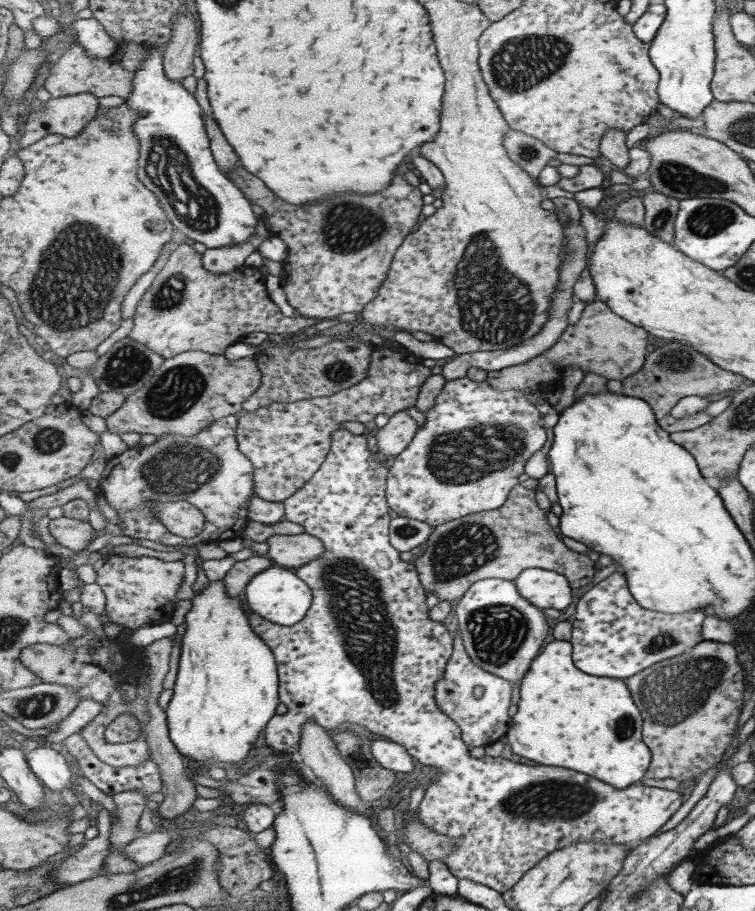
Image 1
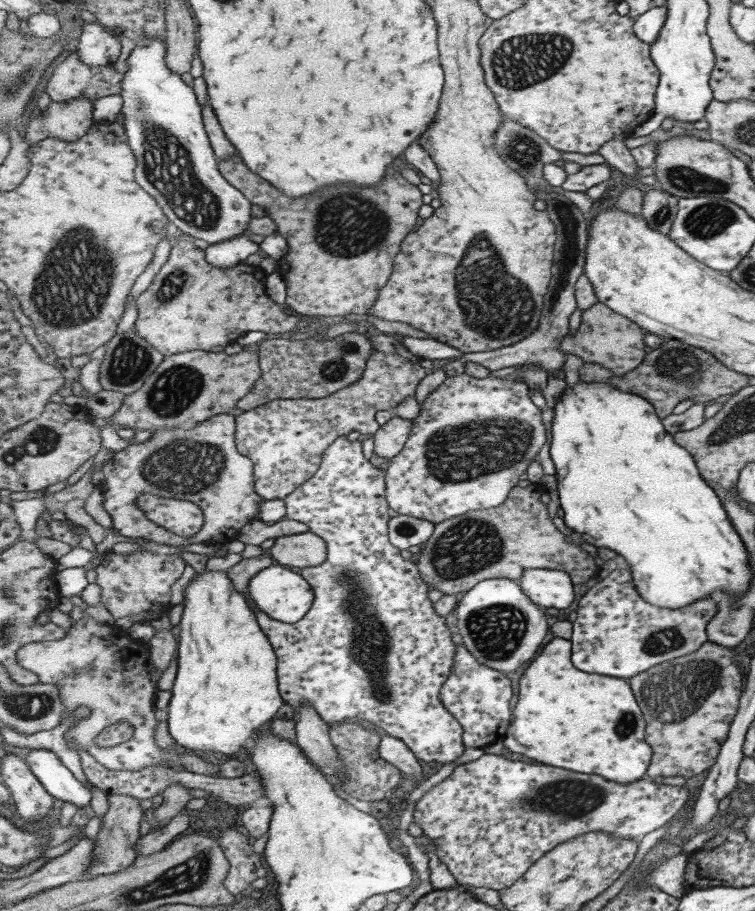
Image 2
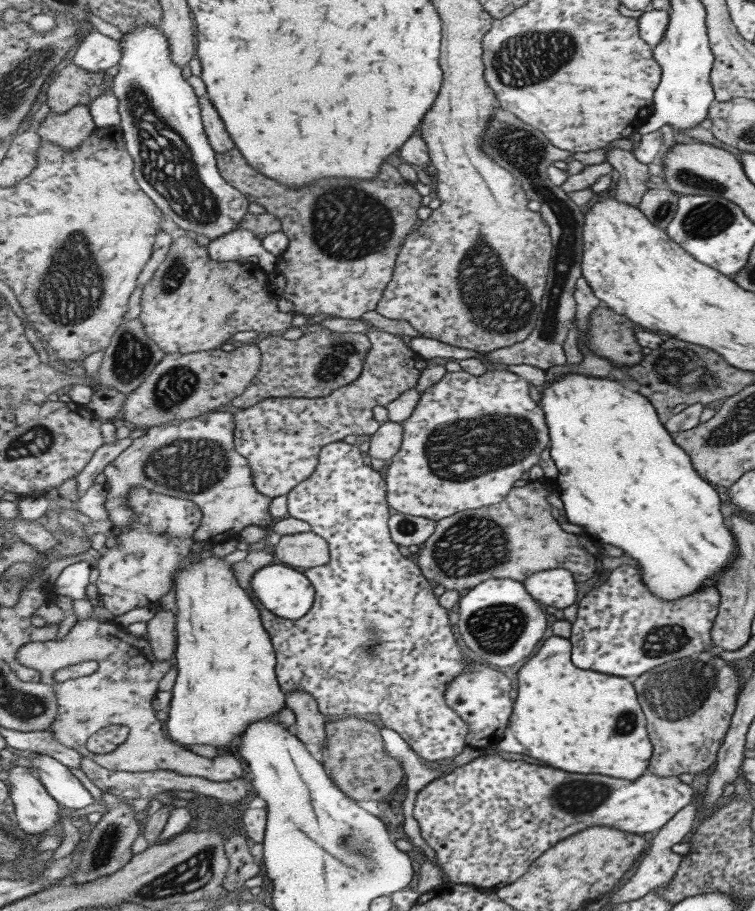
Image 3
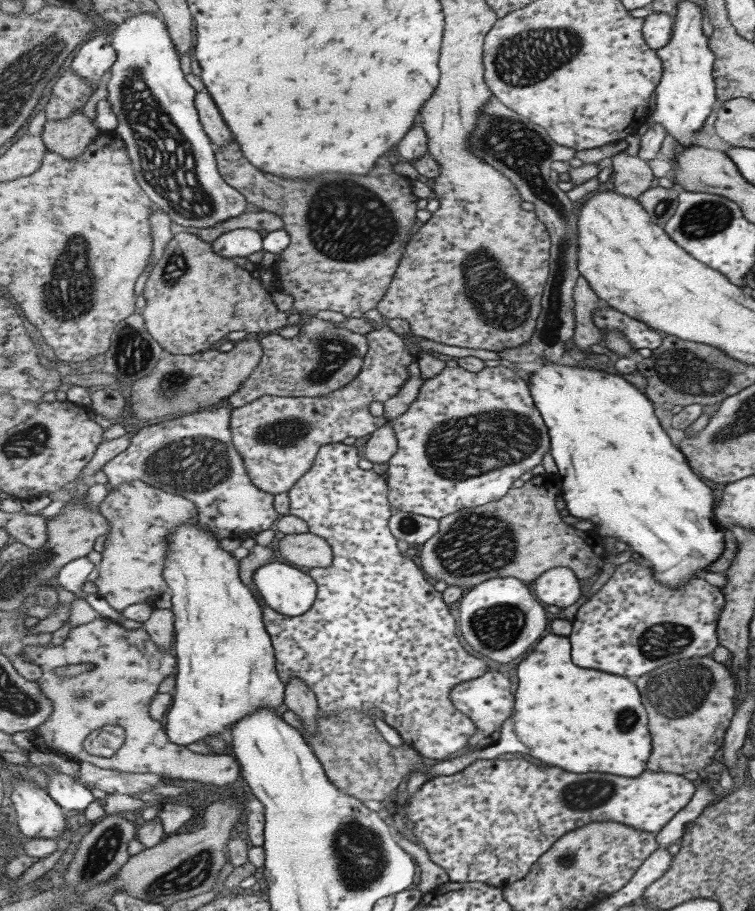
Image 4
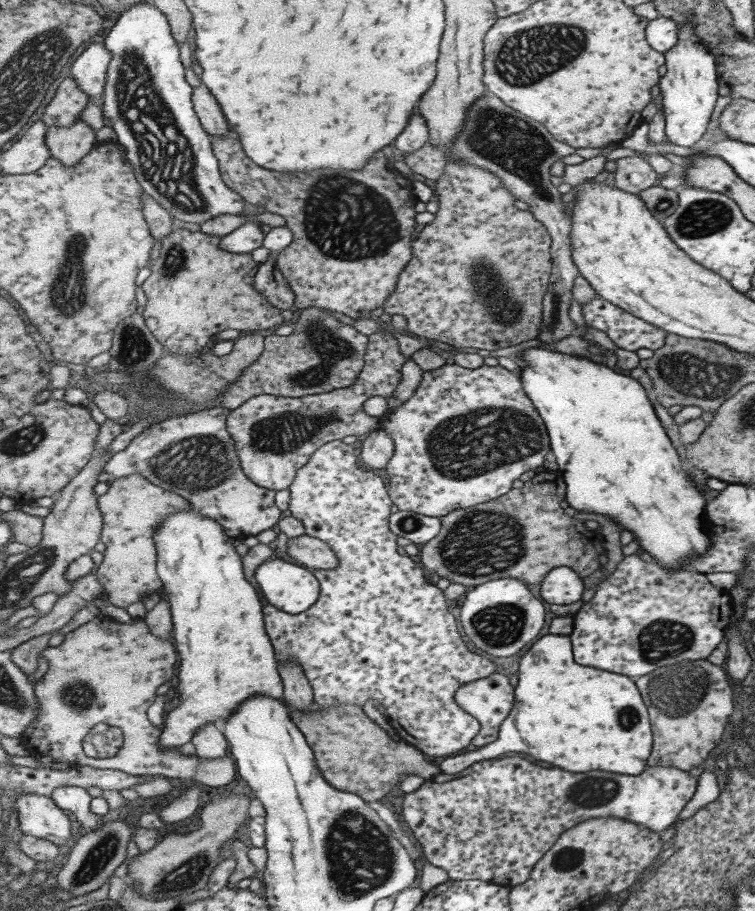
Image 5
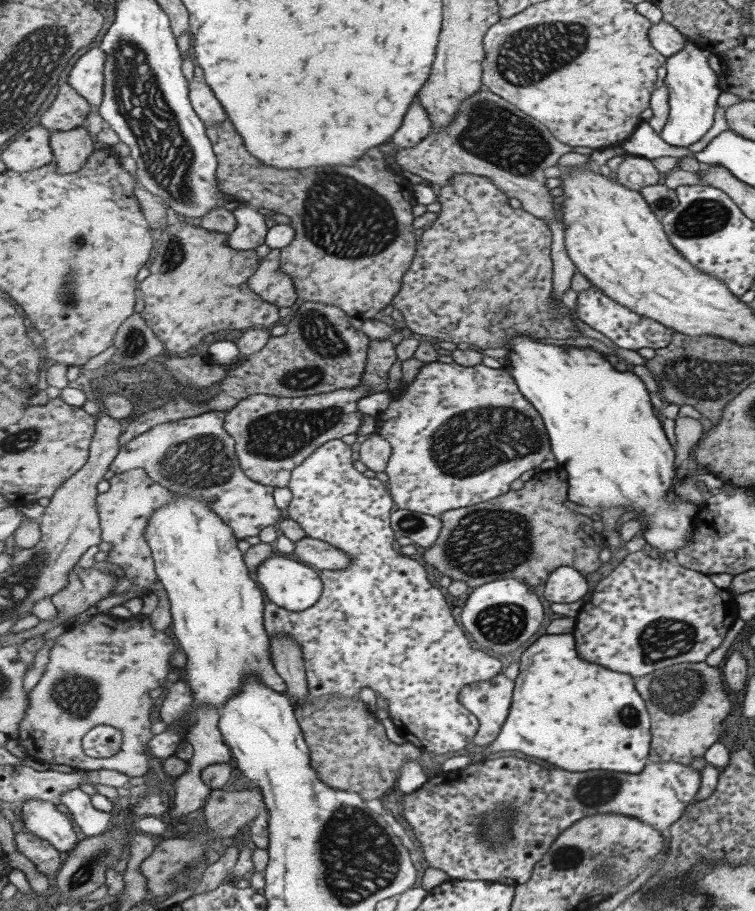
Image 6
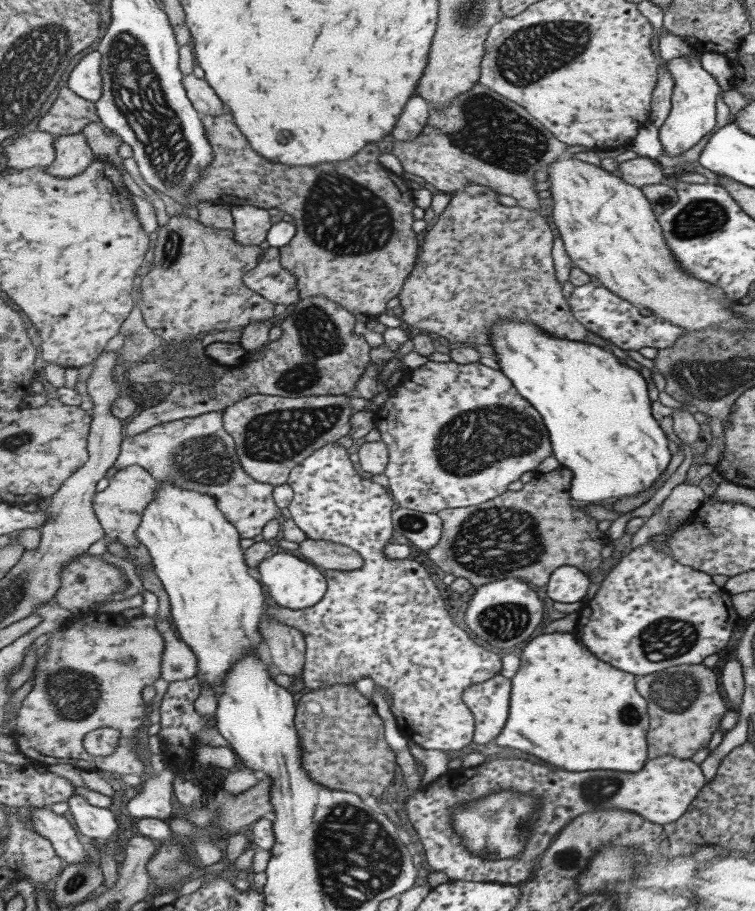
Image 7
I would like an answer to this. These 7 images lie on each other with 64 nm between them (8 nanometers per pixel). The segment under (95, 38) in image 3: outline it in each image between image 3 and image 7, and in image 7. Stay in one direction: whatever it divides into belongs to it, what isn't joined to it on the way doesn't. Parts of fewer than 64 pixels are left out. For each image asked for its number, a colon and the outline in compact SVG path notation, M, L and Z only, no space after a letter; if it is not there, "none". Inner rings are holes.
4: M95 36L79 50L71 68L97 90L103 76L115 66L115 62L117 50L113 48L111 36Z
5: M105 42L91 44L83 52L83 56L77 58L71 70L71 78L75 78L81 90L91 96L91 102L97 108L103 108L105 104L105 90L107 90L111 60L113 60L113 52L107 50Z
6: M93 48L75 64L75 70L69 74L69 84L93 106L99 106L105 100L105 62L107 52L103 48Z
7: M97 50L87 58L83 58L81 64L73 70L73 76L69 78L69 88L79 96L97 104L105 94L101 70L103 70L103 54Z

